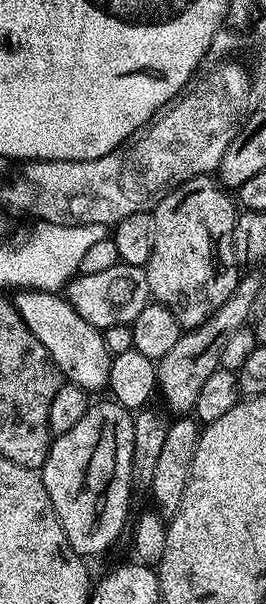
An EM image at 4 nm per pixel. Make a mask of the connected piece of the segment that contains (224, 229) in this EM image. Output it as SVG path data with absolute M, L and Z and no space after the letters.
M211 175L195 176L161 196L150 212L152 249L144 268L148 291L170 309L184 330L206 323L234 295L242 279L241 273L236 273L238 268L232 255L232 227L236 225L238 204L227 195L231 196Z

